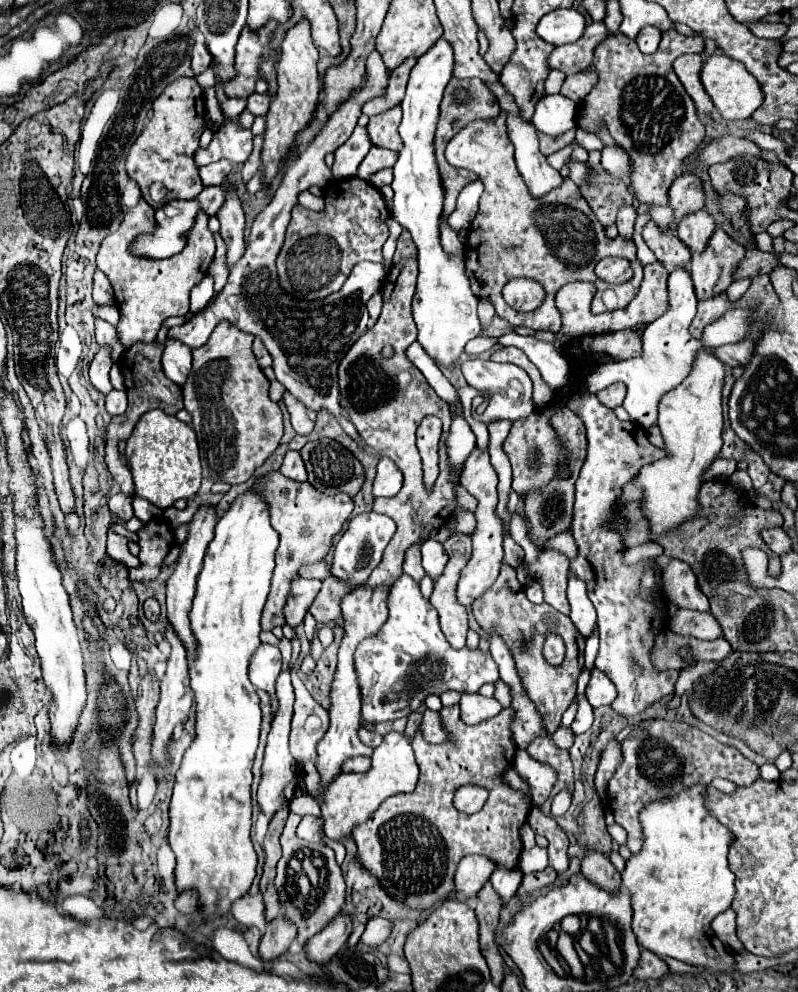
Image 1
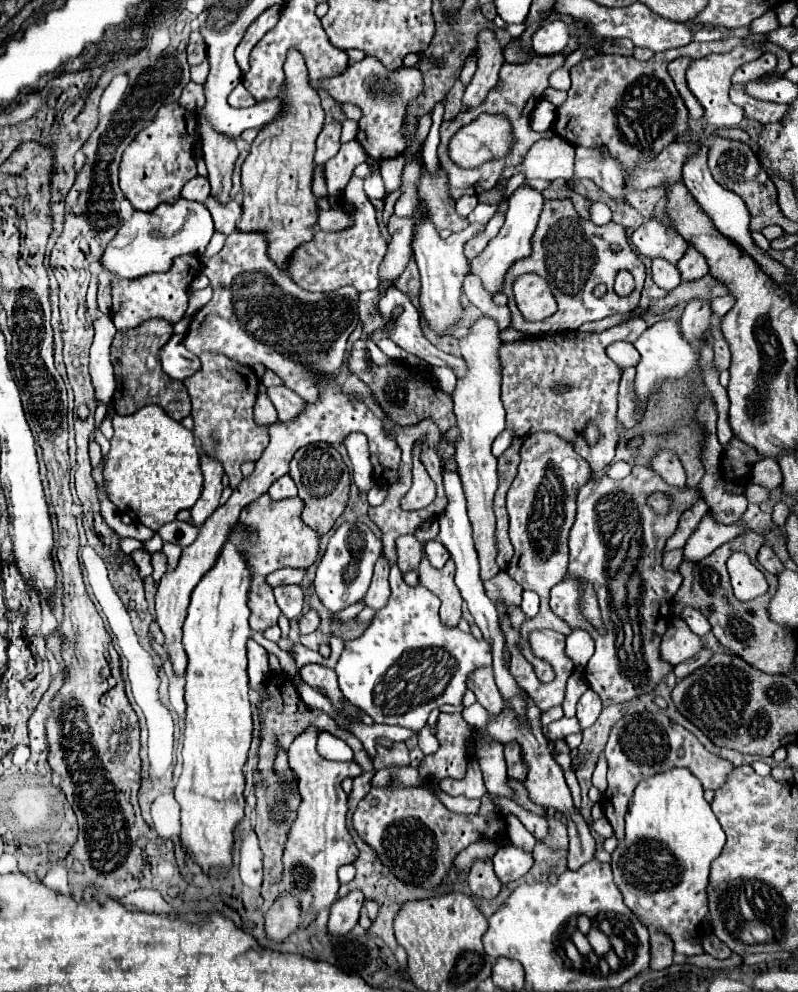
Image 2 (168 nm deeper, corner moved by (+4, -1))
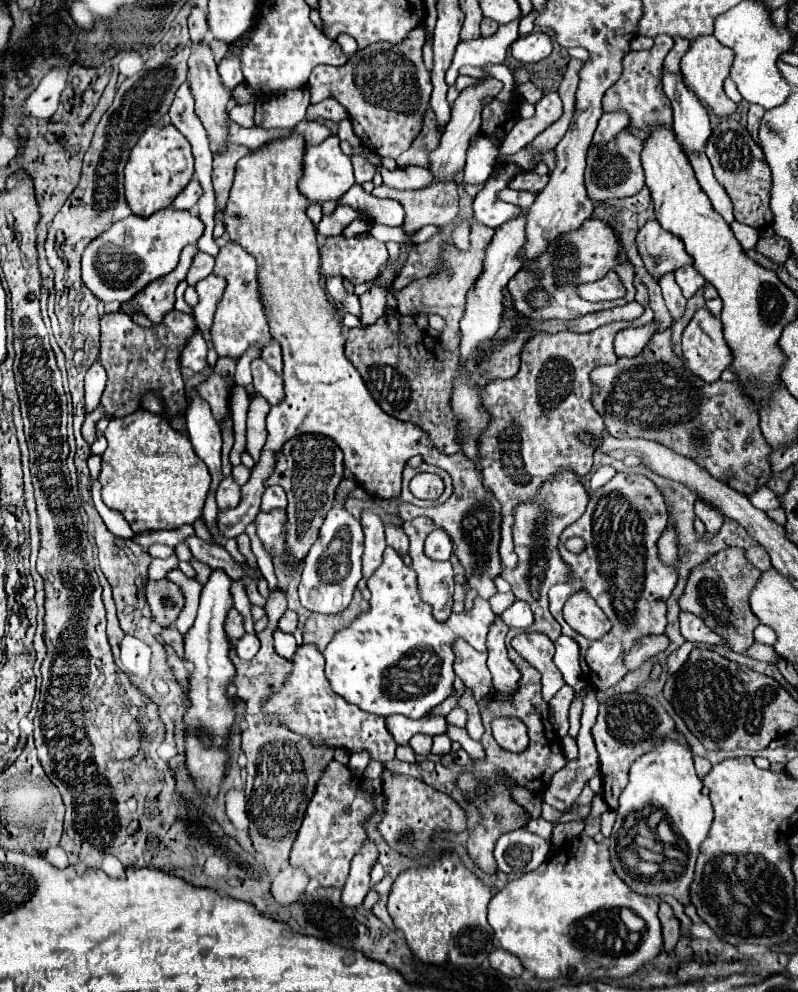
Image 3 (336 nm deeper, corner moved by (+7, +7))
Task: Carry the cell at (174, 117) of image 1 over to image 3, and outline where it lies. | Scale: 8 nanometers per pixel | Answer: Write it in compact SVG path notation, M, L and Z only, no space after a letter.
M151 125L129 153L123 169L125 199L135 215L151 215L163 207L173 205L177 193L193 179L193 155L189 141L175 125Z

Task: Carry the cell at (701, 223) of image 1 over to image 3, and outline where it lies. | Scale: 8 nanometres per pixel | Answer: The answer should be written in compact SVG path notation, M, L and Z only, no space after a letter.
M693 265L679 267L675 271L675 281L679 283L679 287L681 287L685 297L691 297L697 289L701 289L705 285L705 277Z

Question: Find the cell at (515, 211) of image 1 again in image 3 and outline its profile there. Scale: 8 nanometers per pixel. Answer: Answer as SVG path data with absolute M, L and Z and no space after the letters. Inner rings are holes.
M587 219L579 229L563 233L563 237L551 241L549 249L543 251L539 255L539 259L531 261L525 269L521 269L507 285L509 293L513 299L513 307L525 315L531 317L533 321L547 321L547 319L571 319L571 317L581 317L593 311L601 311L601 309L611 309L617 305L625 305L629 301L635 299L635 285L633 285L633 277L635 277L635 267L633 263L627 261L619 261L619 241L615 237L615 231L607 227L605 221L601 219ZM607 271L617 271L621 275L623 285L627 287L627 295L623 299L615 299L615 301L605 301L605 303L591 303L585 301L583 297L579 297L577 287L583 283L591 283L597 281L601 277L605 277ZM543 285L547 287L547 291L551 293L551 303L545 309L533 309L531 305L527 305L525 295L537 287Z

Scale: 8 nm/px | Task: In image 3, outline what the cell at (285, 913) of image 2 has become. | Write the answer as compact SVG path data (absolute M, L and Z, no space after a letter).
M285 867L273 877L271 895L279 905L293 905L305 893L307 883L309 883L309 877L303 871L295 867Z

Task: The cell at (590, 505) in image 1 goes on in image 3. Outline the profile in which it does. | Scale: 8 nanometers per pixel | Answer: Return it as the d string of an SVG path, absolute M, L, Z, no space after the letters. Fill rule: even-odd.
M617 473L607 485L603 485L601 489L591 493L587 511L583 513L583 517L579 521L575 521L573 525L569 525L565 529L565 533L561 535L558 549L561 557L565 559L565 563L571 567L573 571L573 579L583 579L583 589L589 591L589 595L599 603L599 607L605 611L605 615L613 621L611 631L597 639L591 641L587 637L583 637L581 633L577 633L575 629L571 629L571 625L565 623L563 619L563 603L565 599L577 591L575 585L571 583L557 583L551 591L549 591L549 609L553 613L553 617L561 623L563 627L563 635L573 637L579 647L581 647L581 669L583 669L583 677L585 681L595 689L595 691L607 691L611 689L615 683L619 683L629 669L625 667L625 655L629 653L631 645L635 645L635 641L639 637L647 637L647 635L659 635L665 633L667 627L667 599L671 597L671 591L675 589L677 581L679 581L679 573L677 573L677 565L667 565L659 559L659 551L657 551L657 539L663 533L667 525L667 505L665 499L661 495L661 491L655 487L655 483L651 479L647 479L645 475L635 475L635 473ZM571 537L581 537L585 541L585 549L581 553L571 553L565 549L565 541Z

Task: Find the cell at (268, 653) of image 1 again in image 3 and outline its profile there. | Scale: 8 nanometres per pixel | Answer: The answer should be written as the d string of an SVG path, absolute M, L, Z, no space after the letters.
M245 633L245 635L237 641L235 649L237 649L237 655L239 655L243 661L249 661L249 659L255 657L257 651L259 651L259 639L257 639L257 635Z

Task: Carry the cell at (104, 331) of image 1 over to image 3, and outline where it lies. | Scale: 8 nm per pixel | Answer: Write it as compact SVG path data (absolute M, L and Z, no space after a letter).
M99 359L87 369L85 375L85 411L93 413L95 409L99 409L99 401L105 389L105 381L107 381L107 373L103 371L103 365L99 363Z

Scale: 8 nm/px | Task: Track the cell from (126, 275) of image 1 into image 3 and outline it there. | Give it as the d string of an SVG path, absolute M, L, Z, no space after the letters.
M197 247L183 249L179 265L175 267L175 271L171 271L167 277L159 277L159 279L151 281L151 285L141 289L133 299L121 303L121 311L127 315L143 313L149 321L159 323L163 319L163 315L173 309L175 289L177 289L179 281L185 279L195 253L197 253Z

